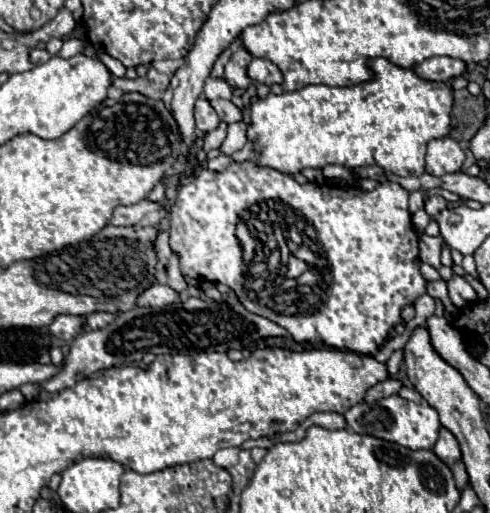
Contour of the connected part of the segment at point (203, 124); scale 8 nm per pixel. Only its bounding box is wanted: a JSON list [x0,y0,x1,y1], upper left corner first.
[196,98,220,132]

